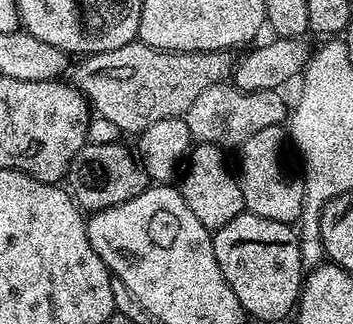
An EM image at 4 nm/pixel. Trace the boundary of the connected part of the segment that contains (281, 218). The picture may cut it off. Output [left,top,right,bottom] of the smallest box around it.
[239,124,305,225]

